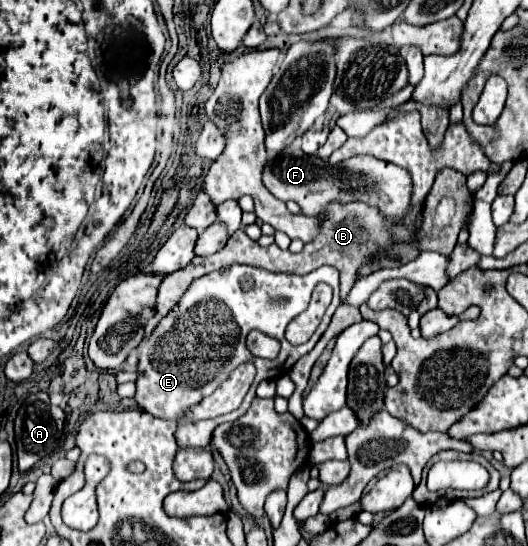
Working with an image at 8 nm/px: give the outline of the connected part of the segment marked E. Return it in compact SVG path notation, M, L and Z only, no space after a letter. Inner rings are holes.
M228 265L228 267L224 267L224 269L206 273L206 275L200 277L200 279L194 279L192 285L186 289L186 293L180 297L180 301L178 301L178 303L168 311L168 315L156 325L156 329L152 331L152 335L144 337L144 339L140 341L140 345L138 345L140 357L138 357L136 395L134 395L136 405L138 405L142 411L146 411L146 413L150 413L150 415L154 415L154 417L164 417L164 419L176 419L176 421L180 421L182 415L184 415L184 411L190 409L194 403L198 403L202 397L210 395L210 393L228 377L228 373L230 373L232 369L236 369L236 367L238 367L240 363L244 363L244 361L252 361L252 363L256 365L258 373L256 373L256 379L254 379L250 391L248 391L246 397L244 397L244 403L242 403L236 411L226 413L226 415L220 415L220 417L216 417L216 419L206 419L206 421L198 421L198 423L180 423L180 425L178 425L178 431L176 431L176 443L178 443L178 447L182 447L182 449L186 449L186 447L194 447L194 449L196 449L196 447L208 447L208 445L210 445L212 431L214 431L220 423L236 421L238 417L242 417L242 415L248 411L252 399L256 397L254 391L256 391L256 385L258 385L260 381L264 381L264 379L276 379L276 377L284 375L286 369L288 369L288 357L293 354L293 351L298 351L295 362L298 361L302 355L306 355L308 351L312 351L312 347L316 345L316 341L320 339L320 335L326 331L326 327L328 327L328 323L330 323L336 307L340 305L340 281L338 281L338 277L340 277L340 273L338 273L338 269L334 269L334 267L318 267L316 271L312 271L312 273L308 273L308 275L292 275L292 273L270 273L270 271L266 271L266 269L258 269L258 267L250 267L250 265ZM320 281L328 283L328 285L334 289L334 299L332 299L330 309L326 311L322 323L320 323L318 329L314 331L314 335L308 339L308 343L298 345L297 350L294 345L290 345L290 343L286 341L284 329L286 329L288 323L290 323L298 313L302 313L302 311L308 307L310 295L312 295L314 287L316 287ZM280 297L286 299L284 305L274 303L274 301L280 299ZM252 329L260 329L260 331L264 331L266 335L276 337L276 339L282 343L282 349L280 349L276 359L260 359L260 357L254 357L254 355L248 351L248 347L246 347L246 335L248 335L248 331L252 331Z

